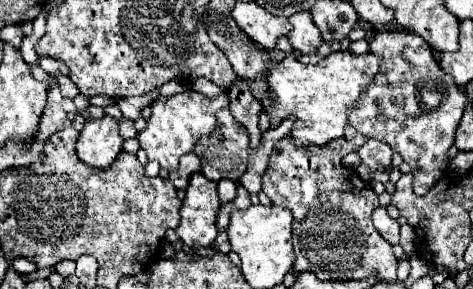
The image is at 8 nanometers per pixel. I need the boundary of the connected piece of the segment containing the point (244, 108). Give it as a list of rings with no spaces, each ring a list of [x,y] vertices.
[[[236,80],[230,88],[224,90],[230,98],[230,114],[248,130],[250,148],[258,148],[260,144],[260,128],[258,128],[258,114],[262,110],[260,102],[250,94],[246,80]]]

